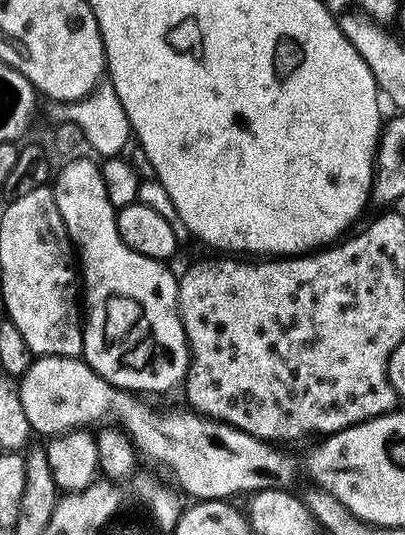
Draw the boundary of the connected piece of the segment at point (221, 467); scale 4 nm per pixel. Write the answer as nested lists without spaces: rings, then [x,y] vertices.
[[[35,356],[31,361],[29,370],[25,370],[25,374],[21,377],[18,377],[17,380],[17,389],[19,393],[19,398],[21,402],[21,407],[25,412],[25,417],[27,417],[29,426],[31,427],[32,433],[38,434],[40,432],[43,435],[43,438],[50,438],[53,436],[60,436],[63,432],[74,432],[76,430],[87,430],[92,426],[90,424],[98,425],[103,421],[113,421],[118,427],[122,428],[124,432],[127,433],[131,438],[131,443],[135,445],[135,451],[140,457],[143,456],[147,460],[152,460],[155,464],[160,464],[163,468],[168,468],[171,471],[171,476],[176,480],[174,483],[177,485],[178,491],[180,493],[195,496],[196,501],[200,500],[227,500],[228,498],[235,498],[231,496],[239,496],[242,492],[247,492],[246,494],[254,494],[265,490],[266,488],[283,488],[284,486],[290,485],[287,484],[295,476],[295,464],[286,456],[285,453],[281,452],[274,443],[268,442],[266,440],[258,440],[256,436],[250,436],[245,434],[241,430],[237,430],[231,424],[222,424],[219,420],[211,420],[207,416],[200,416],[198,412],[194,410],[186,410],[187,412],[158,412],[155,408],[150,408],[146,404],[146,399],[140,398],[138,395],[129,393],[127,391],[120,391],[115,388],[113,385],[110,385],[109,382],[101,378],[101,376],[95,373],[86,362],[77,356]]]

